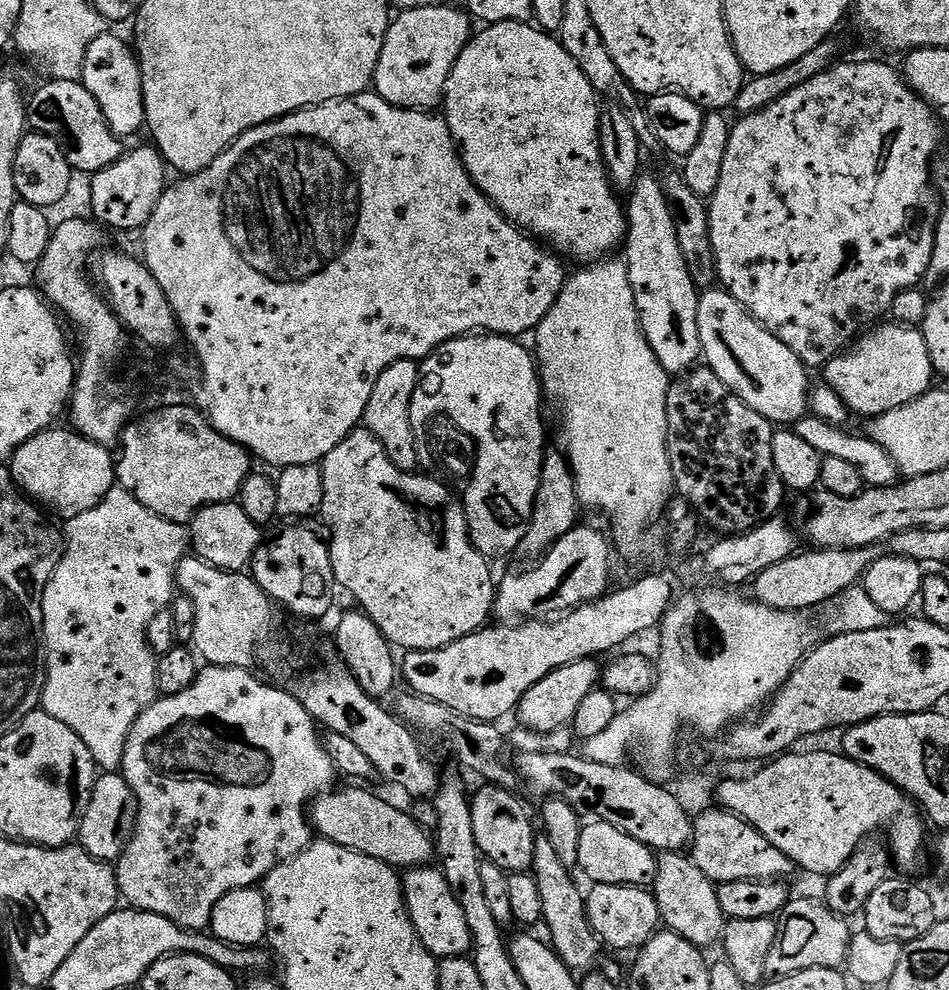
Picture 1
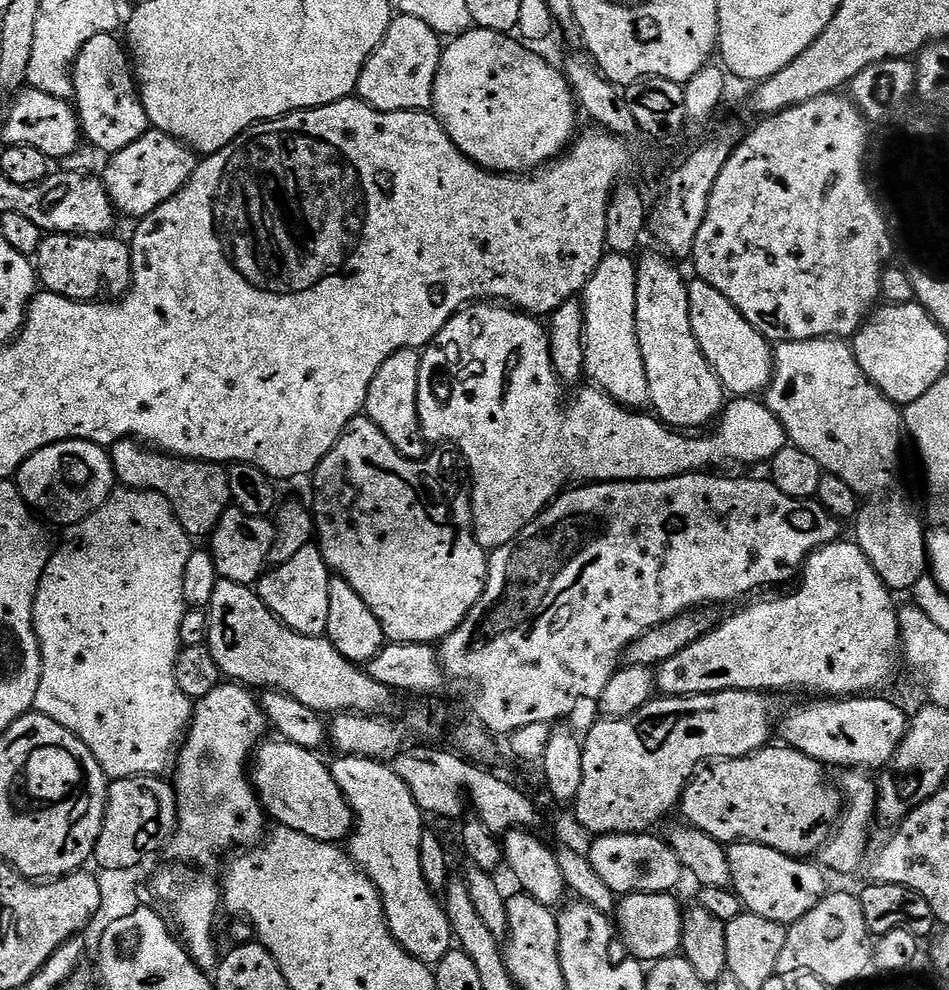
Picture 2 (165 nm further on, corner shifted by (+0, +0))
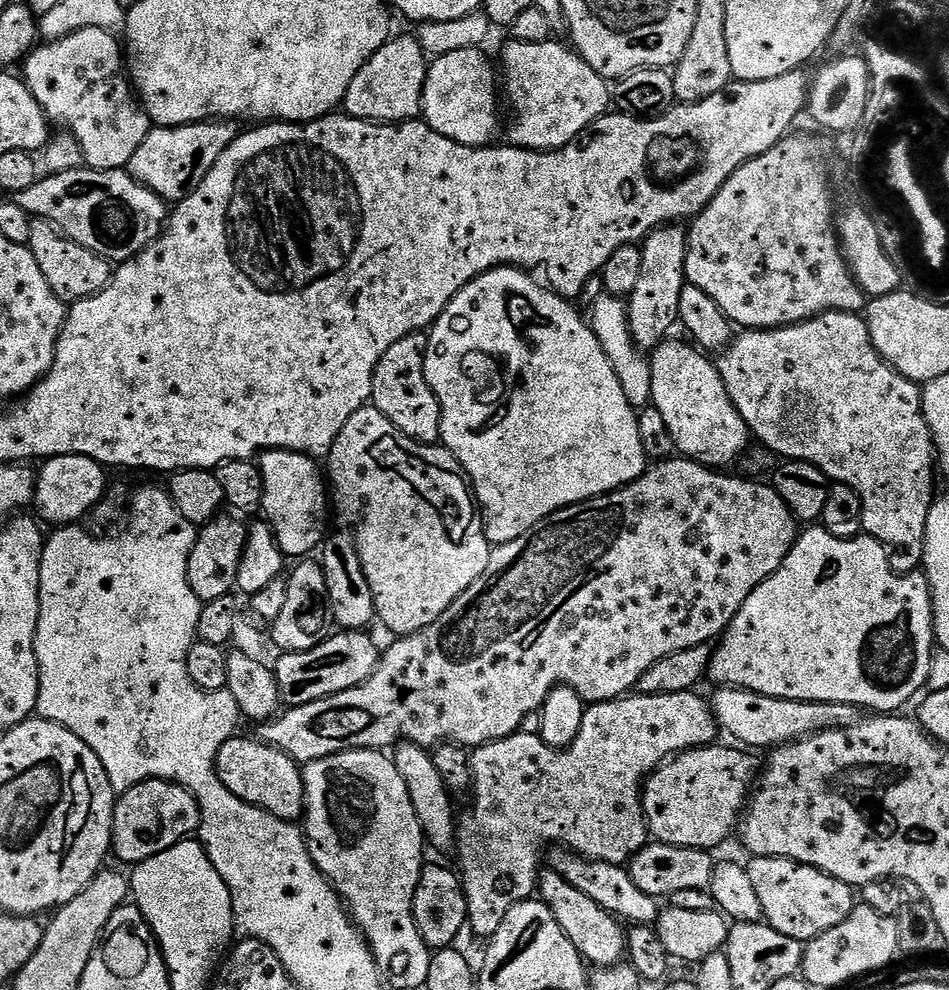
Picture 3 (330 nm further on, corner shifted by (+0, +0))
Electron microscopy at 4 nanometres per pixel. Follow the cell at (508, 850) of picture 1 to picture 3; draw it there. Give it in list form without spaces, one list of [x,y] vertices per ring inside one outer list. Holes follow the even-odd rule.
[[[551,870],[541,871],[538,876],[538,896],[548,907],[550,914],[554,914],[566,938],[574,942],[574,946],[589,965],[611,968],[613,964],[619,964],[625,959],[626,932],[621,921],[606,910],[602,910],[598,902],[586,898],[582,890],[574,890],[574,886],[566,882],[566,878]]]

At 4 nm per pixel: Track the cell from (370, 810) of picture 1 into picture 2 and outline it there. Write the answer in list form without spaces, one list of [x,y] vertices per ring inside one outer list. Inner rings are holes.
[[[272,738],[265,739],[257,747],[254,759],[250,764],[250,779],[256,797],[266,809],[267,815],[276,819],[275,823],[282,828],[298,830],[298,834],[306,834],[310,838],[318,838],[318,842],[339,845],[347,841],[353,827],[354,817],[352,807],[346,802],[338,782],[334,782],[332,769],[327,763],[323,764],[317,753],[306,750],[302,746],[294,746],[288,740]]]

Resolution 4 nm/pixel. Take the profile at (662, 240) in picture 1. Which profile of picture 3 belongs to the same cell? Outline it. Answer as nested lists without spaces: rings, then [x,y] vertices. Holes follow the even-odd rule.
[[[669,338],[650,353],[651,407],[656,408],[681,457],[713,470],[724,470],[727,464],[736,459],[737,463],[745,455],[750,433],[734,402],[730,402],[730,394],[726,394],[719,367],[713,361],[711,364],[699,347],[688,344],[679,344],[675,338]]]

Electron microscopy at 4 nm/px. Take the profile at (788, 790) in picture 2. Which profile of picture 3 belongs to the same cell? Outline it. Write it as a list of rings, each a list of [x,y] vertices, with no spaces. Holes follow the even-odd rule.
[[[720,742],[706,748],[689,748],[671,760],[665,760],[647,780],[644,781],[644,821],[653,841],[673,844],[679,848],[702,848],[713,850],[728,835],[737,831],[742,813],[750,799],[750,791],[758,776],[758,764],[751,760],[747,751],[739,747],[723,748]]]

